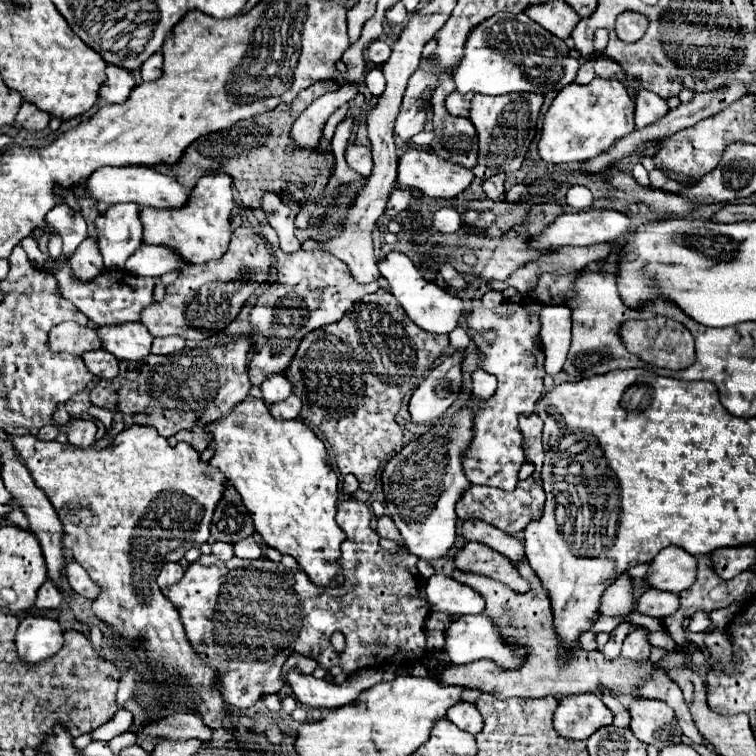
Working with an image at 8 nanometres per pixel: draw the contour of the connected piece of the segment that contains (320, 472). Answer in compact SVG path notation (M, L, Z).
M248 396L226 418L208 424L206 430L214 436L210 442L210 448L214 450L210 466L218 468L226 480L232 482L254 522L254 530L262 536L266 546L292 556L316 586L342 586L344 574L338 560L340 544L346 540L346 534L336 524L338 478L328 464L322 440L310 430L310 426L302 420L276 420L270 416L270 410L262 400Z

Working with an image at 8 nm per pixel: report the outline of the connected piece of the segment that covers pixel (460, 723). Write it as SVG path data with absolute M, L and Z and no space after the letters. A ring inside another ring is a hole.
M458 702L454 708L450 708L446 712L446 718L452 724L456 724L460 730L470 732L470 734L478 734L484 726L484 720L482 720L478 708L474 704L468 704L468 702Z

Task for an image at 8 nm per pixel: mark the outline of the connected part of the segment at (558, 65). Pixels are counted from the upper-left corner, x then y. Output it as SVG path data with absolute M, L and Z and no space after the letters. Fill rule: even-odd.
M500 12L490 20L478 24L464 48L464 58L454 72L458 92L500 96L510 92L538 92L556 94L564 86L572 84L580 68L578 58L566 46L562 38L554 38L548 30L542 30L536 22L530 22L526 14Z

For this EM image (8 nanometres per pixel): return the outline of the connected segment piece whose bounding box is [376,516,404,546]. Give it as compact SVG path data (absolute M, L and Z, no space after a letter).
M388 516L378 518L376 532L378 532L380 538L388 538L388 540L394 540L398 546L404 546L404 542L402 542L402 534L398 532L398 528L394 526L394 522L392 522Z

